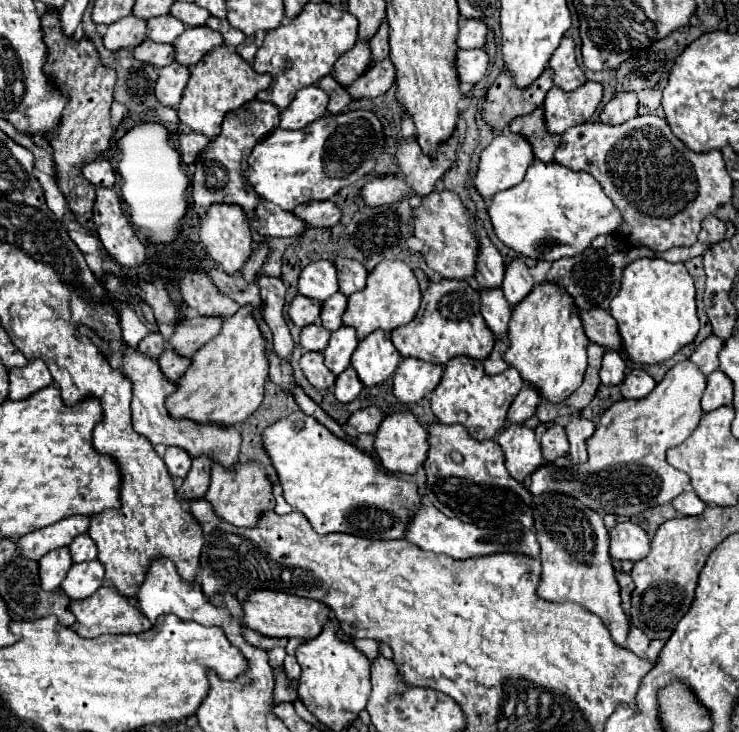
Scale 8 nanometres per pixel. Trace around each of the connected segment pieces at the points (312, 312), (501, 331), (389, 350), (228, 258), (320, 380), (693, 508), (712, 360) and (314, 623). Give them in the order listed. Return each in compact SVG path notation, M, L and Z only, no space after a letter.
M297 294L293 298L293 302L289 304L289 310L287 310L291 322L299 328L313 324L319 318L319 312L321 312L321 302L313 300L313 298L305 298L301 294Z
M485 288L481 292L481 316L485 318L487 326L493 330L495 336L505 338L507 336L507 324L511 318L511 306L503 298L503 292L499 288Z
M375 330L361 340L353 352L351 366L365 386L377 386L385 382L399 364L399 352L395 350L389 332Z
M215 202L199 220L199 240L207 248L209 256L231 276L249 260L251 256L251 228L247 224L245 212L237 204Z
M307 352L307 354L303 354L303 358L301 358L301 370L303 370L305 378L315 388L333 388L335 374L331 370L327 370L327 366L323 364L321 352Z
M693 490L681 492L671 504L679 516L699 516L705 510L705 504L699 500L699 496Z
M707 336L691 354L691 362L697 364L701 368L701 372L705 376L709 376L711 372L715 372L719 368L719 350L723 348L723 340L719 340L717 336Z
M255 590L247 596L247 600L243 602L243 624L263 636L269 638L315 638L319 636L321 628L325 626L325 622L329 622L331 610L315 600L309 598L299 598L293 594L285 594L285 592L271 592L271 590Z

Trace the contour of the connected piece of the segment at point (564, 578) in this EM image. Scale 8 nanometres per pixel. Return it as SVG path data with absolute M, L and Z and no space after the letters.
M543 492L543 496L533 496L533 520L543 568L537 594L545 600L571 600L581 604L603 620L615 644L625 646L631 624L621 608L619 584L609 560L609 534L603 526L603 518L571 496Z

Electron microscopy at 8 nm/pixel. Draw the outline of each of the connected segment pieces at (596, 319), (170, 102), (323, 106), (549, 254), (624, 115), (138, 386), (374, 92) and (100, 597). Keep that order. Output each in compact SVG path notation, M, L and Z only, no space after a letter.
M591 308L591 310L579 310L583 328L587 330L587 338L595 344L605 346L607 350L621 350L621 338L617 332L615 318L601 310L601 308Z
M177 62L159 70L159 78L155 82L155 98L169 108L177 108L183 88L189 80L189 70Z
M307 86L297 92L293 102L281 112L279 128L283 130L299 130L311 124L313 120L327 114L329 96L319 86Z
M535 162L521 184L497 192L487 206L489 220L497 238L519 256L555 262L565 256L581 254L593 238L617 232L623 218L607 200L599 182L587 172L573 172L555 162Z
M617 92L611 102L603 108L601 120L605 124L623 124L637 114L637 96L633 92Z
M125 346L125 352L115 352L109 356L111 366L119 368L133 382L133 430L147 438L153 446L177 446L183 448L191 458L209 456L213 462L221 464L227 470L233 470L239 462L239 446L241 436L233 426L215 426L215 424L195 424L191 420L173 420L167 414L165 398L175 392L175 384L169 382L163 372L159 372L159 364L141 352Z
M387 58L383 62L375 62L363 76L359 76L359 80L349 84L347 92L353 100L377 98L385 94L393 86L393 82L395 82L395 68Z
M101 586L95 594L91 594L87 600L77 600L71 602L71 612L75 614L79 628L77 634L81 638L97 638L101 634L139 634L147 632L153 624L131 604L127 596L117 592L115 588L105 588Z

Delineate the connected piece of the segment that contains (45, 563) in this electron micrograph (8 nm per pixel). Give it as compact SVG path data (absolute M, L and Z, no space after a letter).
M57 548L47 552L41 560L39 560L39 580L41 580L41 588L51 592L55 588L59 588L59 584L63 582L63 578L67 576L67 570L71 568L71 556L67 548Z

